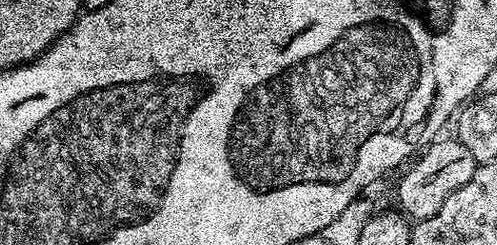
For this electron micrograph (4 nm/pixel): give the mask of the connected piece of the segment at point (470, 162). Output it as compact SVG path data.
M455 138L444 139L433 140L403 169L404 177L396 188L396 196L400 199L398 208L413 221L425 220L430 218L430 214L438 214L442 202L446 202L454 190L462 190L462 186L466 186L466 182L470 182L476 173L478 165L474 154L470 154L470 150L466 150L466 146L462 146L462 142Z

